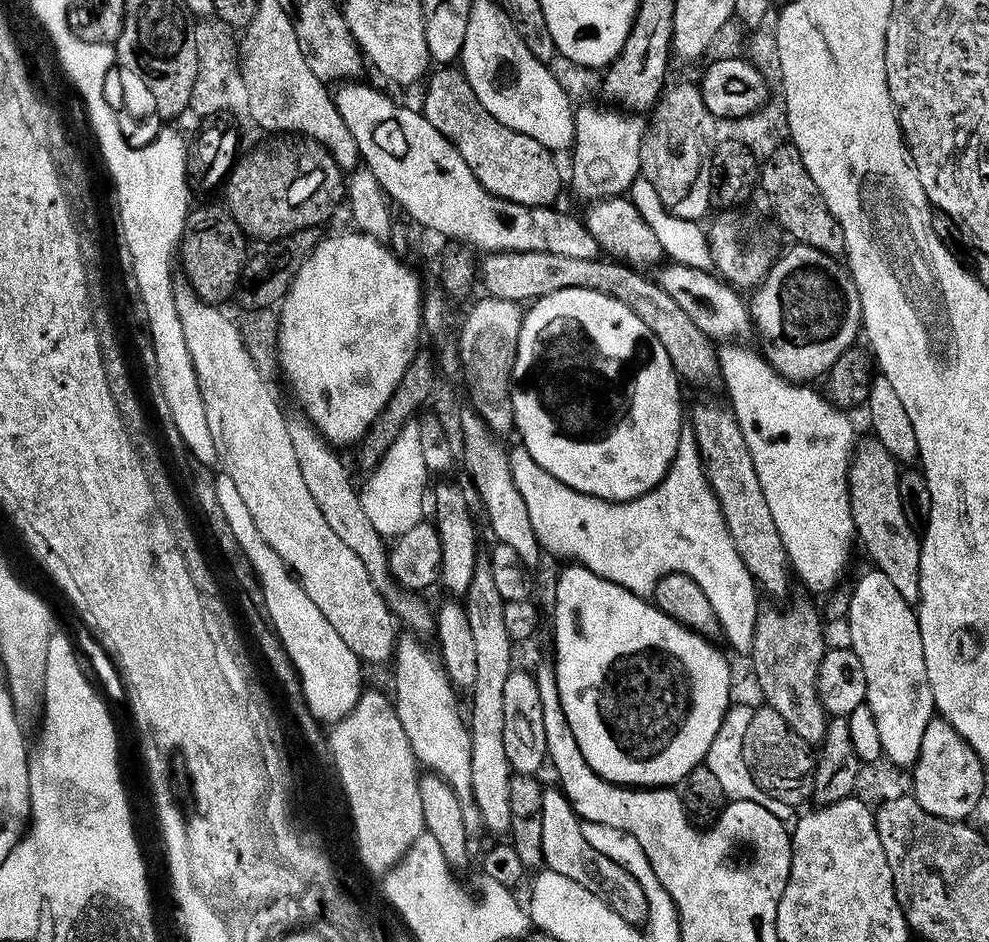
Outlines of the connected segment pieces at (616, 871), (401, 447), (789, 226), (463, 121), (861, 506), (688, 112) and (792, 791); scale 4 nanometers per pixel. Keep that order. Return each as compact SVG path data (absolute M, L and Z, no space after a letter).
M559 787L544 788L542 794L542 850L545 867L556 874L565 875L571 881L585 886L596 896L601 896L623 920L640 922L648 914L646 894L642 894L642 886L618 862L606 858L589 844L587 833L582 830L581 822L576 811L572 809L571 802L564 797Z
M415 422L407 423L397 437L389 444L378 463L371 469L372 477L365 482L364 488L359 489L362 510L366 510L366 518L376 524L380 535L385 538L397 538L406 534L416 523L423 521L424 514L424 483L430 479L430 473L426 466L426 458L422 458L421 425Z
M785 142L760 164L758 182L761 191L768 195L768 204L777 222L793 236L791 239L795 243L822 250L827 256L839 257L845 251L842 226L838 218L830 214L822 190L814 186L814 178L810 178L800 151L791 142Z
M440 66L435 70L437 72L433 71L426 80L428 89L424 92L422 113L435 130L440 131L445 138L459 147L461 155L484 187L501 200L509 200L518 205L553 205L562 186L560 170L552 161L553 151L536 142L534 138L517 135L514 140L517 152L516 169L513 170L512 176L504 177L503 160L508 152L510 131L478 102L474 90L470 88L459 67Z
M868 438L855 445L852 459L848 462L848 493L850 494L850 506L852 507L852 517L856 527L855 535L864 543L864 548L868 551L868 556L873 560L875 567L890 582L894 582L894 590L906 598L906 602L915 605L920 598L920 541L921 537L912 529L909 513L904 507L900 497L900 473L898 461L887 452L884 445L875 438Z
M695 83L664 88L651 109L644 129L640 147L640 176L654 186L670 216L700 222L704 220L704 215L709 215L712 202L710 166L717 139L717 117L706 110L706 102Z
M760 706L753 711L750 727L746 730L746 738L742 738L742 758L758 786L770 798L778 798L778 802L786 802L799 806L812 795L812 773L814 752L809 744L782 719L778 710Z

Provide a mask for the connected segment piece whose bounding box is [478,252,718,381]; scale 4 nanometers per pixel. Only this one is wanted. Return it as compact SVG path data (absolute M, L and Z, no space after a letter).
M490 252L483 259L485 259L484 262L482 260L478 268L478 280L480 284L481 282L484 283L485 289L483 291L487 295L496 296L499 300L511 300L513 302L525 300L525 302L531 302L539 300L541 296L546 294L554 294L563 288L598 290L602 294L619 300L621 305L631 312L635 319L646 322L646 326L650 326L650 330L658 338L658 342L662 342L662 346L666 346L666 354L670 358L670 362L676 367L677 377L687 381L686 379L696 380L699 376L715 377L717 375L718 352L713 341L695 325L689 314L686 314L682 306L666 290L660 287L655 279L647 280L640 273L643 271L637 270L631 263L621 262L613 258L597 258L593 260L590 258L570 258L564 254L548 252Z

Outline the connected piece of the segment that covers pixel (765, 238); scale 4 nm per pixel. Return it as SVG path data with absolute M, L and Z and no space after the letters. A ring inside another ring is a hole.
M720 210L711 217L712 225L707 225L708 246L712 251L715 271L728 284L737 289L752 290L768 275L778 251L772 245L772 232L764 224L751 220L744 210ZM716 215L716 217L714 217Z

